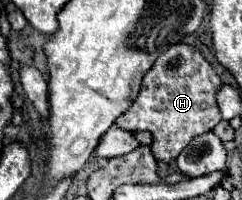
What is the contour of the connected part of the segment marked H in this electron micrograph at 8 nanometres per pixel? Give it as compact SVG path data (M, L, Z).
M178 43L164 51L150 71L142 77L142 87L126 113L118 117L120 129L142 129L152 133L152 155L156 161L170 163L176 155L190 145L194 135L212 131L222 119L216 105L216 91L222 85L216 71L190 45Z

